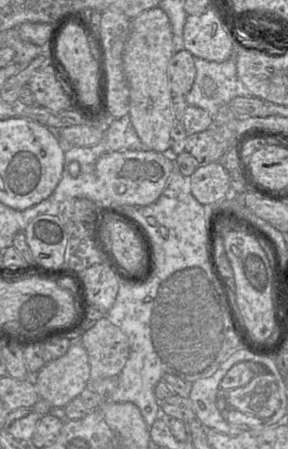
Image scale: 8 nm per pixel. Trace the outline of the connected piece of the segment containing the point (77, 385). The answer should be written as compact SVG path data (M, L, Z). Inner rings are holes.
M71 339L72 345L65 355L48 362L33 377L40 397L53 407L64 407L77 398L90 380L90 365L86 349L79 339Z

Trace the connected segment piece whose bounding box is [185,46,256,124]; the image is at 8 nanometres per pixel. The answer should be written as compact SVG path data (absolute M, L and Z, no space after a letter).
M235 46L235 56L229 58L223 62L208 61L202 58L195 58L194 63L196 68L196 76L191 90L185 95L185 100L188 105L200 107L206 110L213 118L214 124L224 124L229 123L233 120L238 120L244 117L256 117L256 116L240 116L238 115L230 106L230 101L238 96L252 97L250 96L249 90L244 86L240 77L237 74L236 68L236 46Z

